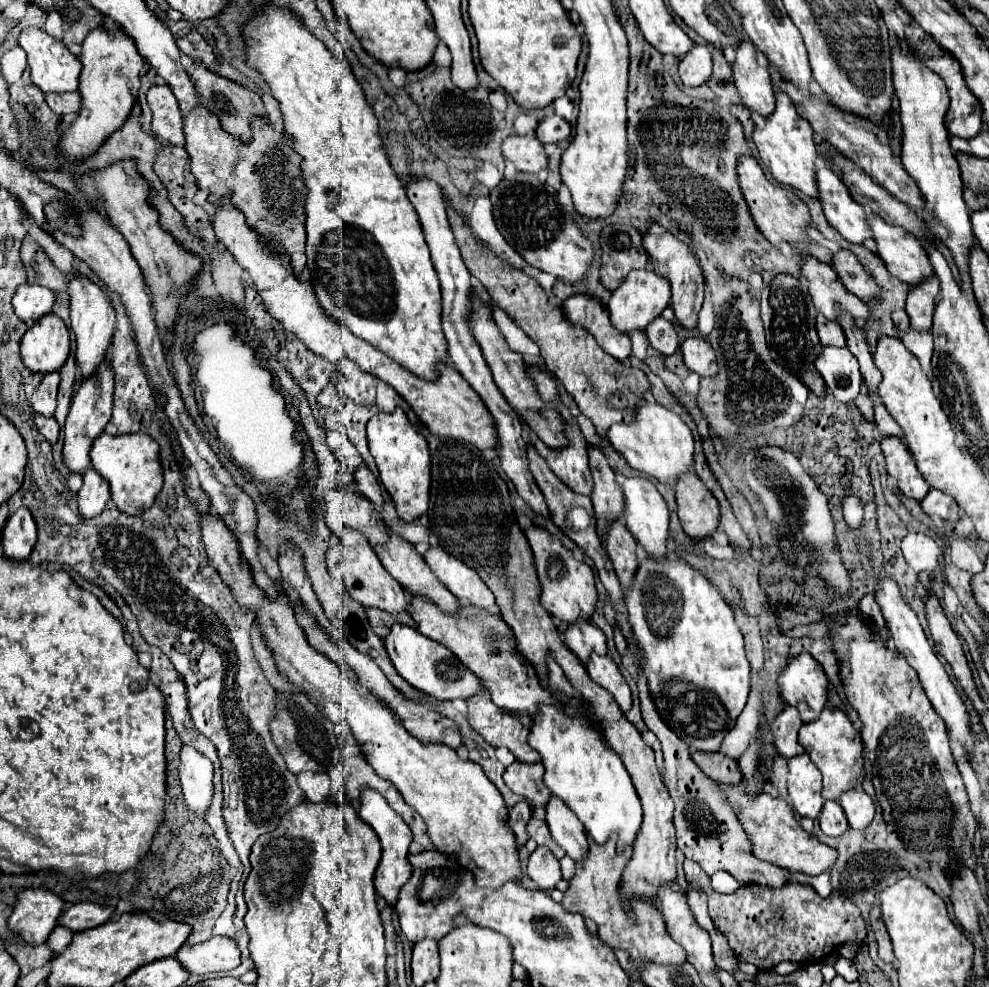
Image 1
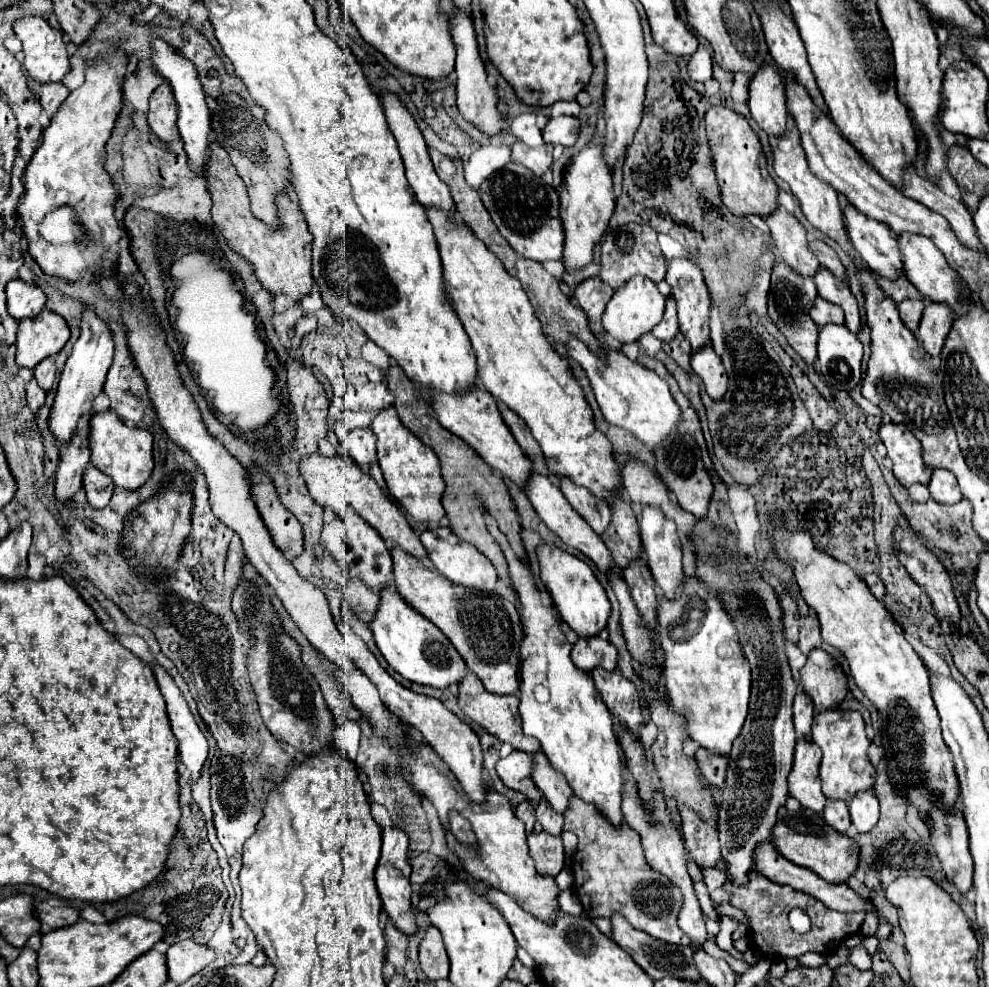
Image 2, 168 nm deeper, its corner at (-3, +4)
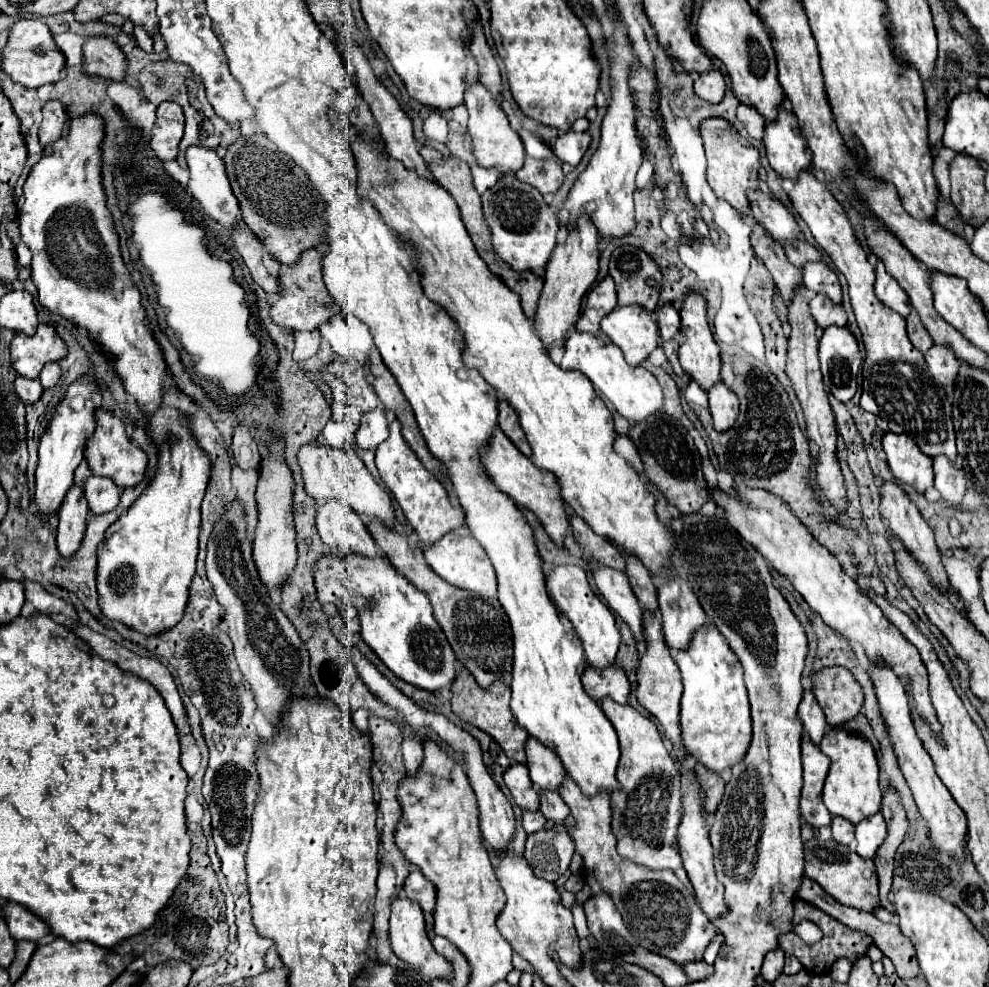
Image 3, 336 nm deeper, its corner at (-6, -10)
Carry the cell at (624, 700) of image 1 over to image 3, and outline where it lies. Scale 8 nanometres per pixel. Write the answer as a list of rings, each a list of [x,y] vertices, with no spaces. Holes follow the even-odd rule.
[[[610,697],[602,699],[602,711],[608,717],[608,721],[614,725],[618,739],[620,739],[620,763],[618,763],[618,783],[620,789],[610,793],[612,801],[612,831],[618,839],[618,853],[634,863],[646,865],[650,869],[678,869],[682,865],[682,859],[678,857],[678,823],[682,819],[682,781],[680,771],[676,767],[676,761],[670,757],[668,749],[662,743],[662,737],[654,725],[652,719],[640,715],[632,705],[620,705],[616,701],[610,701]]]

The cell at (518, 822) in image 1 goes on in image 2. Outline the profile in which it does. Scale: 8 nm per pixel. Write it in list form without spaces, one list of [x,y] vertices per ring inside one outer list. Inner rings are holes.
[[[523,801],[515,807],[515,815],[525,823],[527,835],[533,833],[533,823],[535,823],[535,805],[531,801]]]

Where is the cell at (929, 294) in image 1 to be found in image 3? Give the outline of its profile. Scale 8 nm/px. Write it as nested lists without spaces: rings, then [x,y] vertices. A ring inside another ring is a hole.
[[[934,345],[924,357],[928,361],[934,381],[940,385],[946,385],[952,391],[956,375],[958,375],[958,367],[960,367],[960,361],[954,357],[954,353],[948,347]]]

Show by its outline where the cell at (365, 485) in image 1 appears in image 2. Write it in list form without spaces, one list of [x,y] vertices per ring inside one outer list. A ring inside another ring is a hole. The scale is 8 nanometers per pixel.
[[[355,429],[349,437],[347,437],[347,449],[351,453],[351,457],[355,459],[355,463],[369,473],[371,465],[377,461],[377,449],[375,449],[375,435],[371,429]]]

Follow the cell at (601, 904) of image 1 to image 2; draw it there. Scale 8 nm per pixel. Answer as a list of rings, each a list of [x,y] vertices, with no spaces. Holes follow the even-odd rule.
[[[571,797],[563,831],[573,831],[579,837],[573,861],[573,885],[587,917],[595,919],[621,913],[635,929],[645,931],[655,939],[689,945],[689,937],[677,927],[681,891],[665,875],[653,871],[647,865],[639,833],[627,827],[627,823],[623,823],[619,829],[613,827],[595,811],[593,805],[581,801],[579,797]]]

